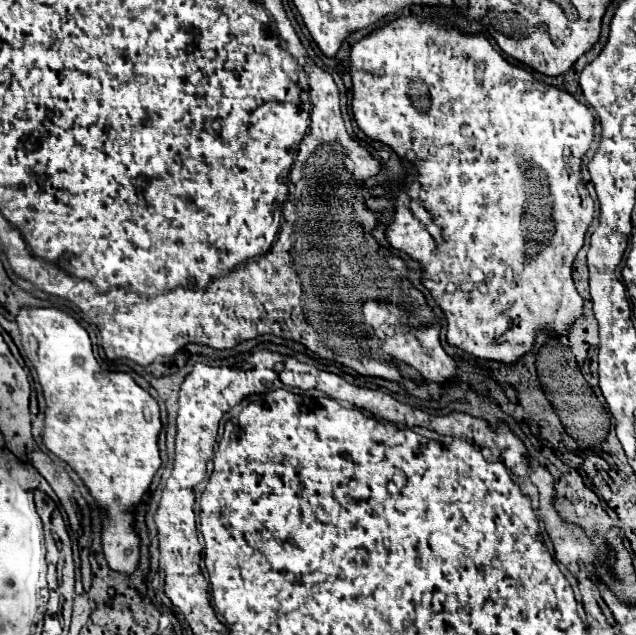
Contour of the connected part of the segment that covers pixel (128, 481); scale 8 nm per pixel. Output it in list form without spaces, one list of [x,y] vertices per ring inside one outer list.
[[[24,308],[16,316],[20,326],[24,354],[34,365],[46,398],[44,444],[50,452],[70,464],[88,486],[98,507],[105,512],[102,522],[102,548],[108,564],[116,572],[134,572],[140,558],[140,544],[134,532],[134,510],[160,468],[158,434],[162,430],[156,400],[142,390],[126,372],[108,371],[94,360],[88,332],[66,312],[58,308]]]

